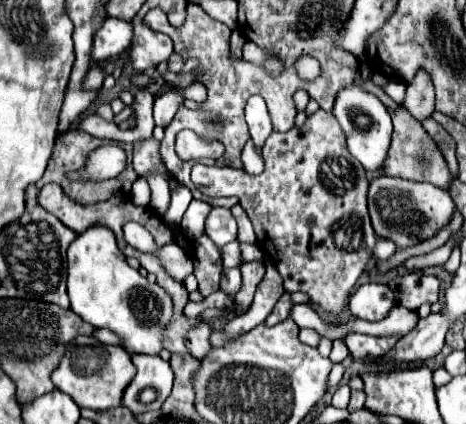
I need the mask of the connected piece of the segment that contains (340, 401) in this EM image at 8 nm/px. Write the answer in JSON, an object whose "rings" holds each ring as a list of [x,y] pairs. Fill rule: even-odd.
{"rings":[[[342,384],[342,386],[334,392],[334,396],[332,396],[332,406],[336,406],[336,408],[346,408],[346,406],[348,406],[348,400],[350,400],[350,388],[348,388],[346,384]]]}

